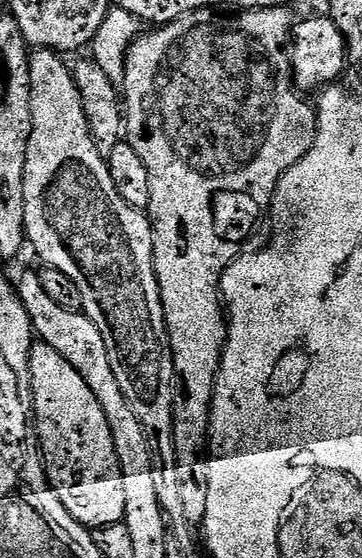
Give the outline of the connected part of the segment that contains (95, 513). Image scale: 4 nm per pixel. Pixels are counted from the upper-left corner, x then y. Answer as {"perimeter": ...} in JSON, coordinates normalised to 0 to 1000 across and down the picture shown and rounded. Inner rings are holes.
{"perimeter":[[[116,615],[88,616],[80,649],[86,711],[97,717],[97,769],[108,774],[108,797],[119,803],[113,833],[130,849],[141,878],[180,916],[215,941],[243,950],[293,941],[326,941],[345,923],[345,871],[334,867],[334,837],[312,801],[312,780],[279,737],[279,722],[246,701],[246,686],[146,622]]]}

